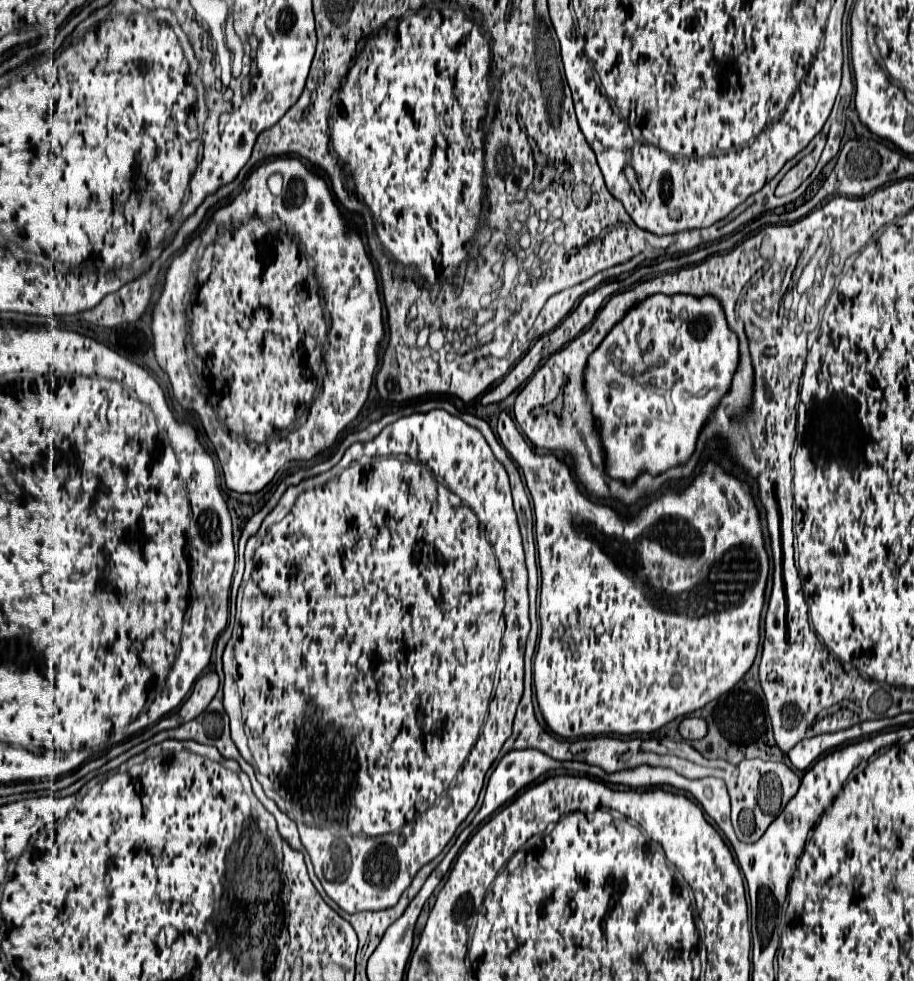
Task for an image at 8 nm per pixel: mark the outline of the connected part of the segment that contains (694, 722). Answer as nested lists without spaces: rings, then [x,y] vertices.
[[[686,717],[680,723],[680,735],[684,739],[702,739],[708,733],[708,723],[700,717]]]

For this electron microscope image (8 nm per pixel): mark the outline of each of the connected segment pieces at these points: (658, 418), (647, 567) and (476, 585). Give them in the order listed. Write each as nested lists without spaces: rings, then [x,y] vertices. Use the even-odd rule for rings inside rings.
[[[652,295],[640,307],[628,311],[624,321],[616,325],[604,343],[590,355],[586,371],[588,399],[596,421],[602,425],[608,475],[630,483],[644,471],[658,475],[670,467],[682,465],[694,453],[704,421],[728,391],[736,365],[738,339],[728,329],[724,311],[716,299]]]
[[[500,413],[498,419],[498,439],[516,465],[522,469],[526,487],[532,495],[534,505],[534,535],[538,547],[538,565],[540,565],[540,641],[534,659],[534,689],[540,713],[546,725],[562,739],[574,737],[596,737],[596,735],[634,735],[634,733],[654,733],[662,729],[666,723],[676,717],[686,717],[720,695],[728,693],[752,667],[758,643],[760,643],[760,615],[764,607],[764,591],[768,583],[770,571],[770,555],[764,547],[764,535],[760,525],[760,511],[756,507],[756,499],[752,487],[746,481],[736,479],[716,461],[706,461],[702,471],[694,477],[694,481],[682,489],[666,489],[660,497],[652,499],[646,507],[642,507],[636,515],[626,517],[612,509],[610,505],[590,501],[580,489],[572,475],[570,465],[566,465],[556,455],[536,455],[522,433],[516,429],[514,421],[508,413]]]
[[[432,409],[428,413],[414,413],[408,417],[398,419],[396,423],[388,425],[382,429],[382,433],[368,441],[368,443],[356,443],[344,453],[344,457],[336,467],[332,467],[330,471],[319,474],[312,478],[307,478],[300,485],[290,486],[282,495],[276,507],[265,517],[258,532],[250,537],[245,547],[245,570],[243,581],[237,594],[237,620],[234,626],[230,640],[228,641],[223,655],[223,672],[224,672],[224,709],[230,717],[230,729],[232,729],[232,739],[236,743],[240,754],[248,763],[256,769],[256,777],[264,787],[264,793],[298,825],[298,833],[300,833],[300,841],[306,847],[312,863],[314,863],[314,871],[316,877],[320,879],[326,895],[336,901],[346,913],[358,913],[358,911],[378,911],[378,909],[388,909],[394,907],[400,899],[400,895],[406,891],[406,887],[412,883],[414,875],[418,873],[420,867],[424,867],[426,863],[430,863],[444,847],[446,843],[452,839],[452,835],[456,833],[458,825],[468,817],[468,813],[474,809],[482,783],[484,783],[484,775],[490,769],[490,765],[494,763],[494,759],[498,757],[504,741],[510,737],[512,733],[512,719],[516,715],[516,707],[520,703],[520,695],[522,695],[522,677],[524,677],[524,654],[525,645],[530,632],[529,619],[529,595],[528,595],[528,572],[525,564],[525,554],[522,551],[522,537],[520,537],[520,529],[518,529],[518,521],[516,521],[516,513],[514,513],[513,499],[510,483],[508,483],[508,473],[504,471],[504,465],[492,455],[492,449],[488,447],[486,439],[480,435],[478,429],[470,427],[468,423],[464,423],[460,417],[450,415],[444,409]],[[498,661],[502,665],[502,673],[498,675]]]

